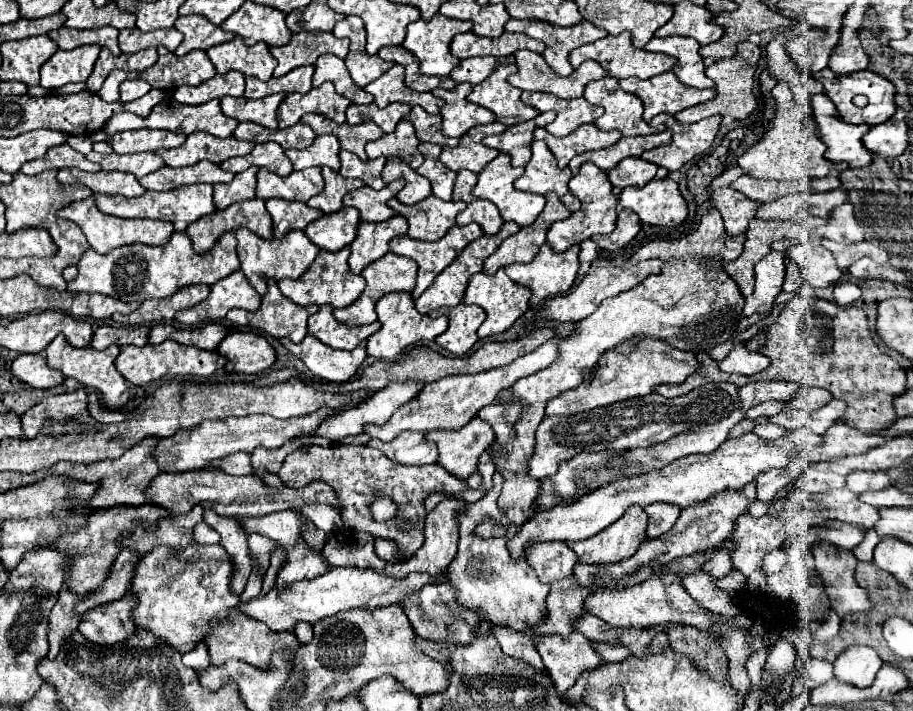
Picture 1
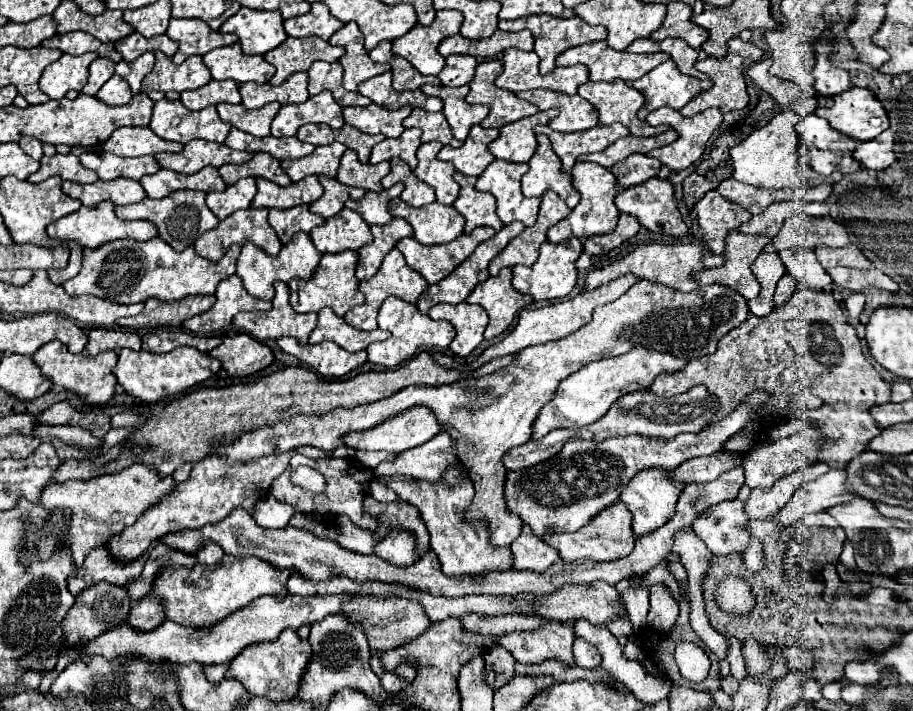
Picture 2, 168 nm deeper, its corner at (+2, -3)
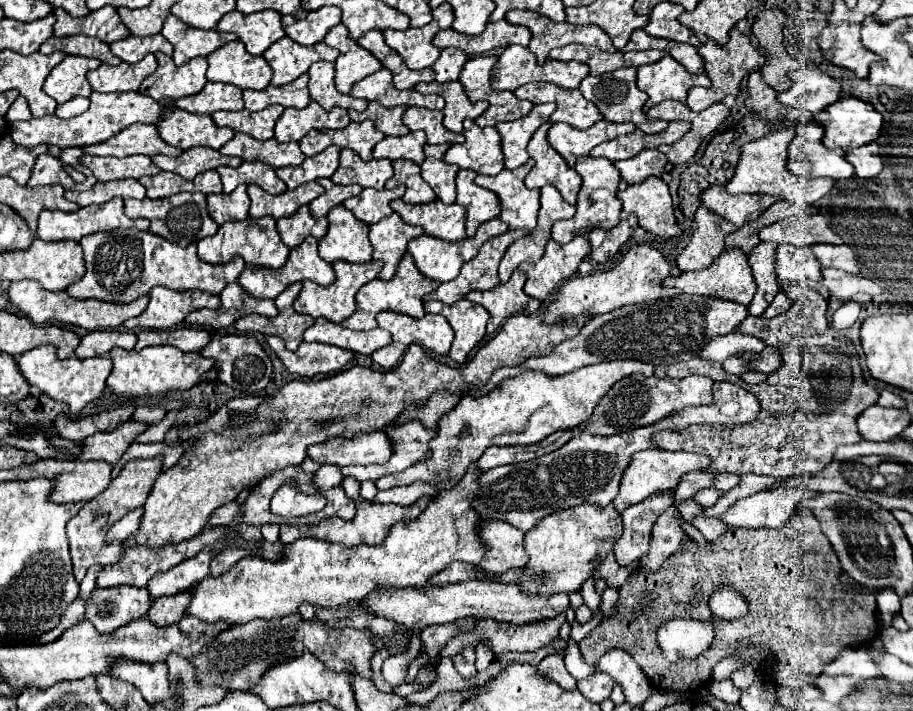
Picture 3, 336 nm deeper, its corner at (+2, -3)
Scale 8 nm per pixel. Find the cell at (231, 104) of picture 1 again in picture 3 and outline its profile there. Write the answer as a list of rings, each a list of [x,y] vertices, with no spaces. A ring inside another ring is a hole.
[[[269,106],[259,112],[215,112],[211,114],[213,122],[217,126],[227,126],[233,132],[245,132],[251,134],[257,140],[269,140],[273,138],[273,128],[277,118],[283,114],[283,106]]]

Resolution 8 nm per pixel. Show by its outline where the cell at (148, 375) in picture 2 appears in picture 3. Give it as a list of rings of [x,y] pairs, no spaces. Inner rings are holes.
[[[169,344],[149,346],[139,352],[113,348],[109,358],[113,360],[113,370],[107,378],[107,388],[117,396],[155,396],[167,390],[189,390],[199,382],[201,374],[213,368],[213,360],[203,358],[199,352],[181,352]]]

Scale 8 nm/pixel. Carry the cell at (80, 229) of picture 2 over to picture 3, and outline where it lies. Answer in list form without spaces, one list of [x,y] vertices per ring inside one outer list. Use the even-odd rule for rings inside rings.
[[[113,198],[101,206],[85,206],[79,208],[77,212],[61,212],[61,210],[45,210],[39,216],[39,226],[37,226],[37,236],[47,242],[57,242],[57,240],[75,240],[79,242],[83,236],[101,232],[101,230],[113,230],[113,228],[137,228],[137,230],[149,230],[149,220],[145,218],[127,218],[123,212],[123,198]]]

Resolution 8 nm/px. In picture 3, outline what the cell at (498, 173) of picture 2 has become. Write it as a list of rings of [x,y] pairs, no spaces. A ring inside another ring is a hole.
[[[533,160],[525,162],[517,170],[501,170],[495,176],[479,174],[475,178],[475,184],[481,188],[487,188],[499,196],[501,202],[501,214],[499,218],[509,224],[511,230],[515,228],[527,228],[533,230],[537,224],[537,212],[539,212],[539,190],[529,190],[523,184],[523,178],[533,168]]]

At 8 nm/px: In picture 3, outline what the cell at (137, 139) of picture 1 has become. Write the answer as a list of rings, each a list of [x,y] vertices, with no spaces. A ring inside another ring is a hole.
[[[131,124],[129,128],[117,132],[117,136],[111,136],[101,144],[85,146],[81,150],[91,156],[115,156],[115,158],[125,158],[133,154],[181,156],[183,152],[179,148],[165,144],[155,126],[145,126],[145,124]]]

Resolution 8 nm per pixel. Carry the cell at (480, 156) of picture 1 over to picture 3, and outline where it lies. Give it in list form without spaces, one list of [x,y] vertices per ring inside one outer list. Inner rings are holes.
[[[463,120],[463,144],[453,144],[447,154],[447,164],[457,164],[459,168],[469,168],[479,174],[499,174],[503,166],[501,136],[495,128],[479,128],[473,120]]]

